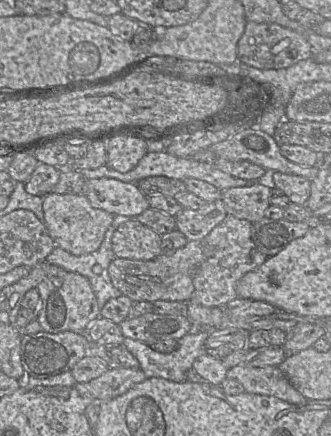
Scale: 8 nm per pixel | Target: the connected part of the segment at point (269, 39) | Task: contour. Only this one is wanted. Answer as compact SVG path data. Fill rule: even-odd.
M247 22L237 44L237 57L240 62L257 69L282 69L311 58L312 47L305 37L278 24Z

